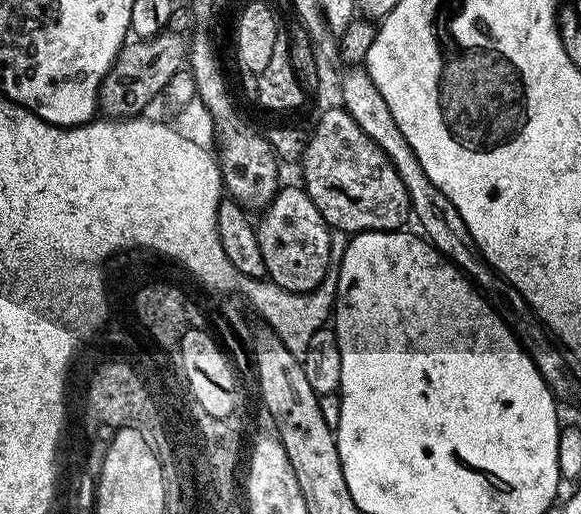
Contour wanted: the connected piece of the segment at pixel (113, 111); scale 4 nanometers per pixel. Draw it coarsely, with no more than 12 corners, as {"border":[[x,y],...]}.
{"border":[[162,32],[122,45],[98,91],[107,117],[171,87],[187,37]]}

